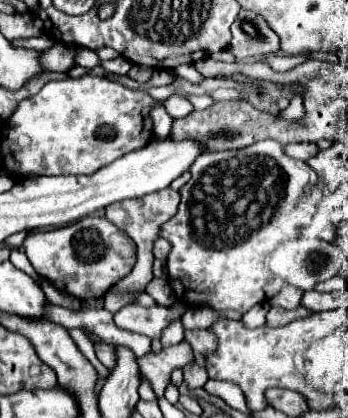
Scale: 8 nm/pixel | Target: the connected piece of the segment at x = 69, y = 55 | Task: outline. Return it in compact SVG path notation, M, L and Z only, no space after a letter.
M54 43L50 49L42 51L40 63L46 65L46 71L66 73L74 65L74 47Z

